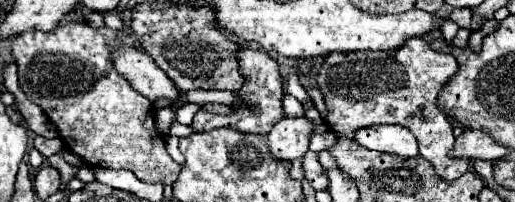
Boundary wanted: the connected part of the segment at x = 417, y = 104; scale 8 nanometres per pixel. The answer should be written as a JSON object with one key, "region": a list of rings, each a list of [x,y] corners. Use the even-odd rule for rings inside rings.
{"region":[[[407,39],[407,43],[397,51],[353,51],[353,53],[333,53],[325,57],[319,73],[317,73],[317,87],[325,99],[327,127],[341,137],[353,137],[363,127],[373,125],[389,125],[397,123],[413,131],[419,141],[419,154],[435,167],[437,175],[451,181],[461,177],[469,169],[467,159],[453,159],[449,151],[453,151],[453,125],[449,115],[439,107],[439,93],[445,89],[449,79],[457,73],[459,63],[453,55],[435,51],[429,47],[425,39]]]}

